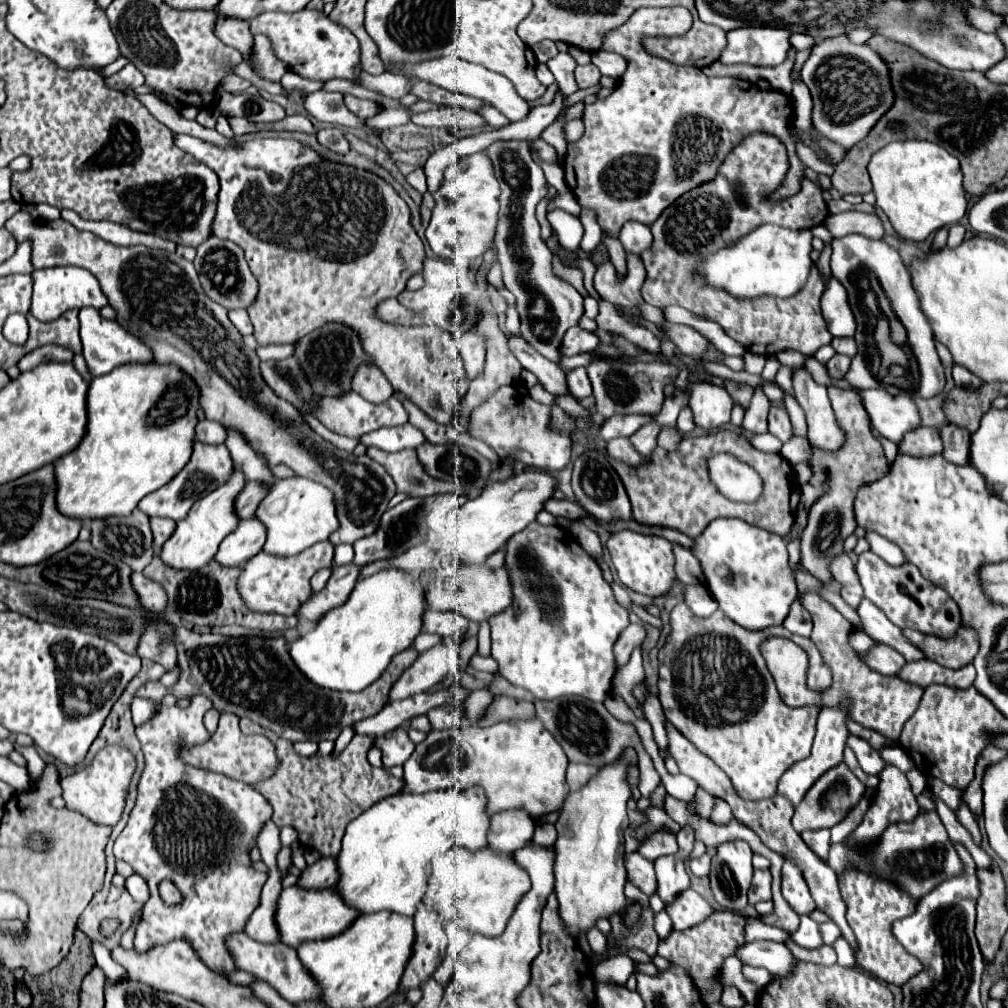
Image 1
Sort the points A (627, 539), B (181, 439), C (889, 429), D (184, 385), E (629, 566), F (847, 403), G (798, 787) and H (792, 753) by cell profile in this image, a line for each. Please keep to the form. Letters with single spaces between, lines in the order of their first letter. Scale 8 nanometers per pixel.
A E
B D
C
F
G
H

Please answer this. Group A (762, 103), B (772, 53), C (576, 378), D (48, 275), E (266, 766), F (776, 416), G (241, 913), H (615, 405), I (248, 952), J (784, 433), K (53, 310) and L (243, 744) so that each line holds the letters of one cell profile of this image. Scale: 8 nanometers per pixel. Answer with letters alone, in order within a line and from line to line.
A
B
C
D K
E L
F J
G
H
I

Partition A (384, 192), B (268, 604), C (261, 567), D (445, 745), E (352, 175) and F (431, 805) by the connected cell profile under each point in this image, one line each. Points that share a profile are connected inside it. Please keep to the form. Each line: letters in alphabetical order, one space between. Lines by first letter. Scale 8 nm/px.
A E
B C
D
F

